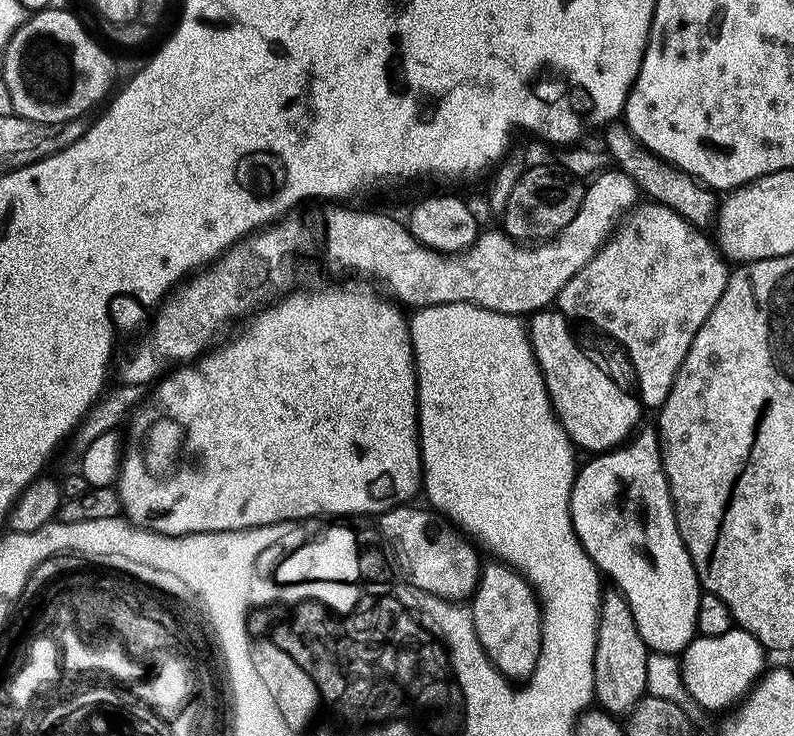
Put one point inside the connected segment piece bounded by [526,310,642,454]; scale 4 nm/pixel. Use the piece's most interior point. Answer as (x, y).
(597, 413)

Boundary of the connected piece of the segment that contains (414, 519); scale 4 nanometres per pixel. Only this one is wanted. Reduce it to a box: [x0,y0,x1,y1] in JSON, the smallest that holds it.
[378,507,482,602]

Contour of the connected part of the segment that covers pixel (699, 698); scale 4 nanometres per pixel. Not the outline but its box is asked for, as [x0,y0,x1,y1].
[679,626,766,713]

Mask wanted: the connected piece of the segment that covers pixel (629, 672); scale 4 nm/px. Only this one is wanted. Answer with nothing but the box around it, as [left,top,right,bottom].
[594,586,650,717]

